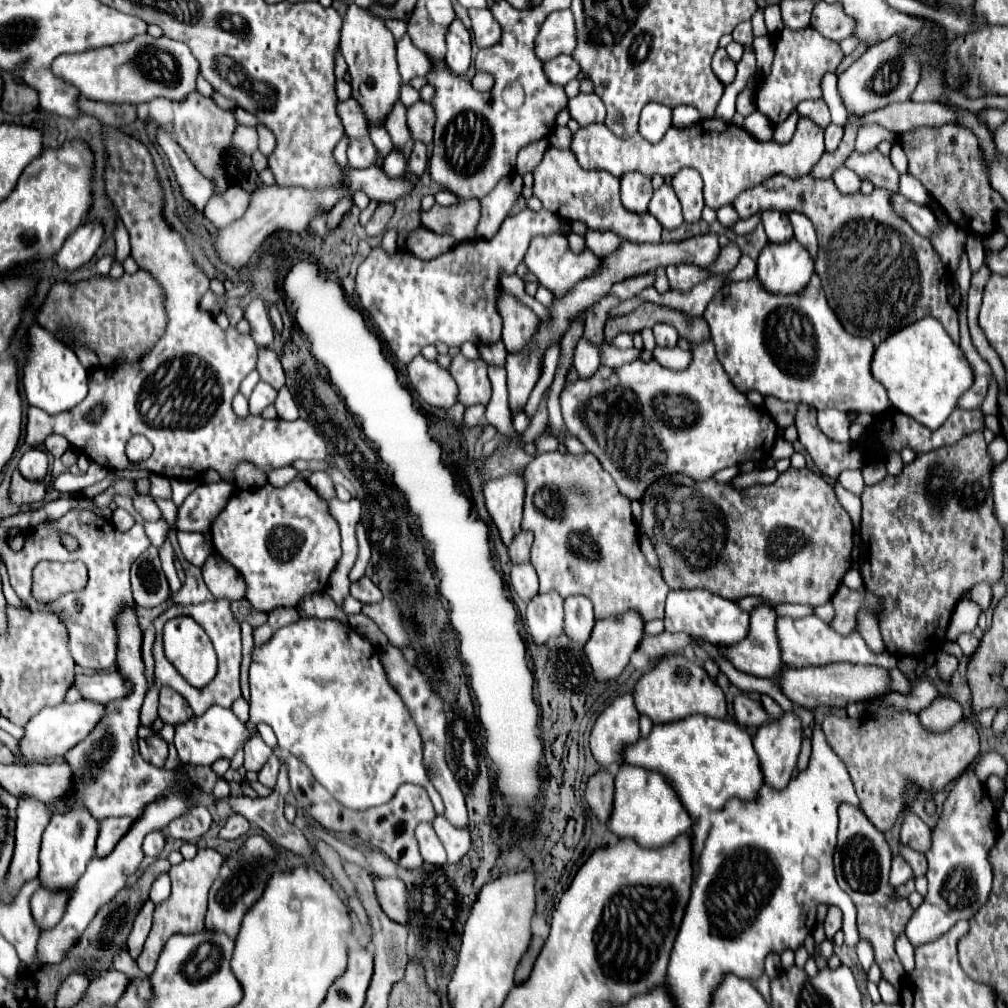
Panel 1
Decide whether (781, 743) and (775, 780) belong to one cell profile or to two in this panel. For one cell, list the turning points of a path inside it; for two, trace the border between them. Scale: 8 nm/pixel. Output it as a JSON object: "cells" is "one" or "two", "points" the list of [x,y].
{"cells":"one","points":[[774,762]]}

